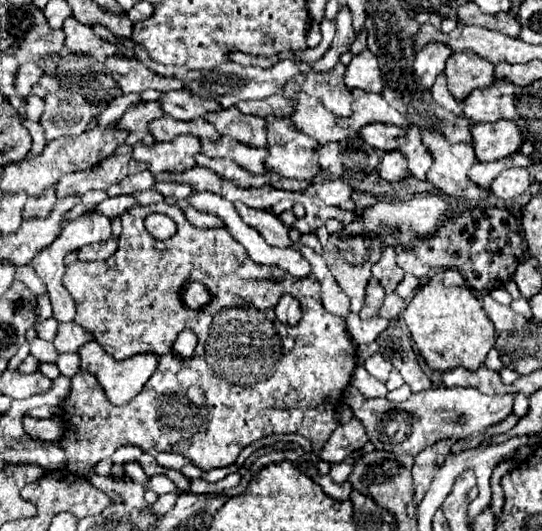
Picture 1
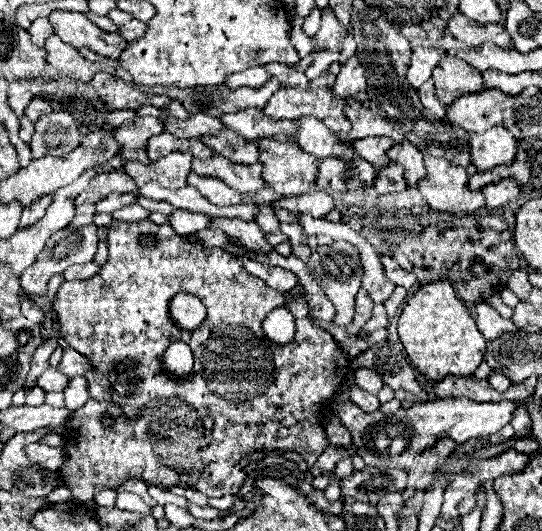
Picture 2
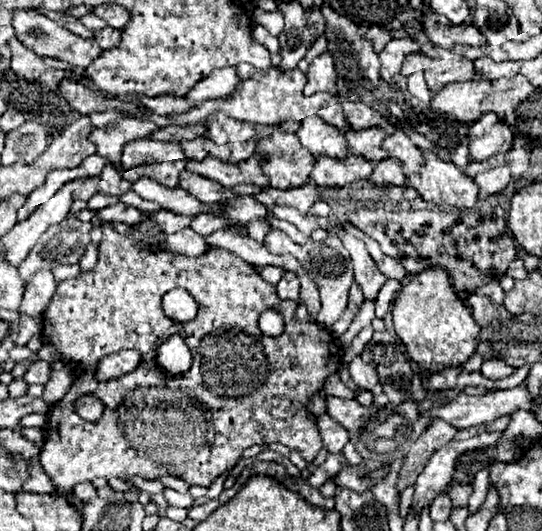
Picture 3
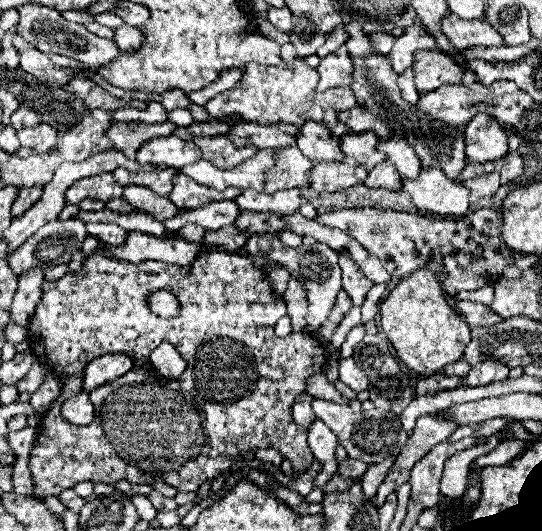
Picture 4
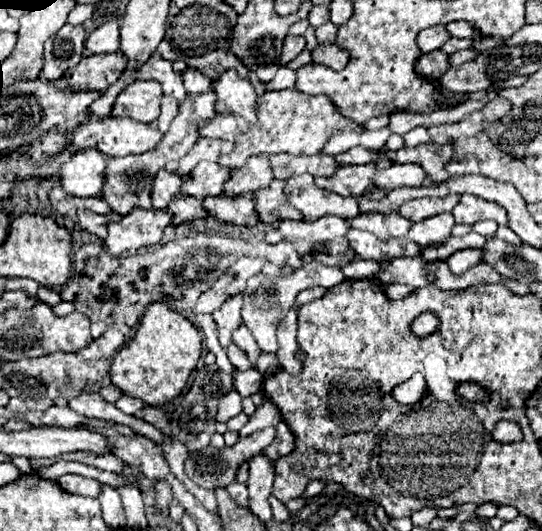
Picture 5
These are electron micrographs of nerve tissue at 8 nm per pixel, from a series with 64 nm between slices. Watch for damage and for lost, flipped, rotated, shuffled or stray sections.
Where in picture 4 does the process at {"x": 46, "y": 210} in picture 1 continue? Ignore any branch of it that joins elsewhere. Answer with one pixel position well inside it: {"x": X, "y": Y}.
{"x": 27, "y": 197}

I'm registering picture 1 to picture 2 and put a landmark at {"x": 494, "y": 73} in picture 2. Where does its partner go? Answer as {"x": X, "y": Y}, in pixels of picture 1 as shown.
{"x": 508, "y": 65}

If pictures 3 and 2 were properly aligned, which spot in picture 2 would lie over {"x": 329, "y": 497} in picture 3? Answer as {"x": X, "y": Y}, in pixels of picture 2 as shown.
{"x": 332, "y": 504}

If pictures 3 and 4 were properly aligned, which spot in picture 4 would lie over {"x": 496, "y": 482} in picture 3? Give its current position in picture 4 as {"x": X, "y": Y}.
{"x": 486, "y": 485}

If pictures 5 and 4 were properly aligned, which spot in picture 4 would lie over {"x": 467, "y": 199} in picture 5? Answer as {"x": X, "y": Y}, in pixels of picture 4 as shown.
{"x": 109, "y": 176}

